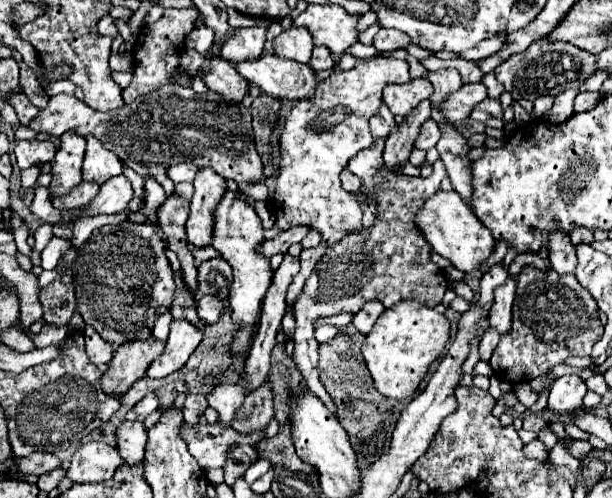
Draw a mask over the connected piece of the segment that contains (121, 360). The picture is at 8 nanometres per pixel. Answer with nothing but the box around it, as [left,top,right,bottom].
[101,337,165,395]

